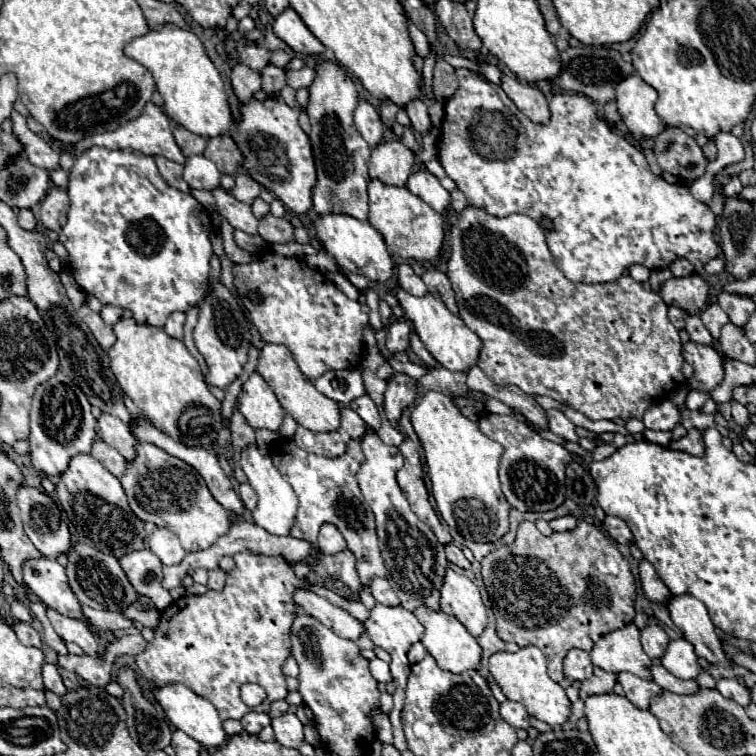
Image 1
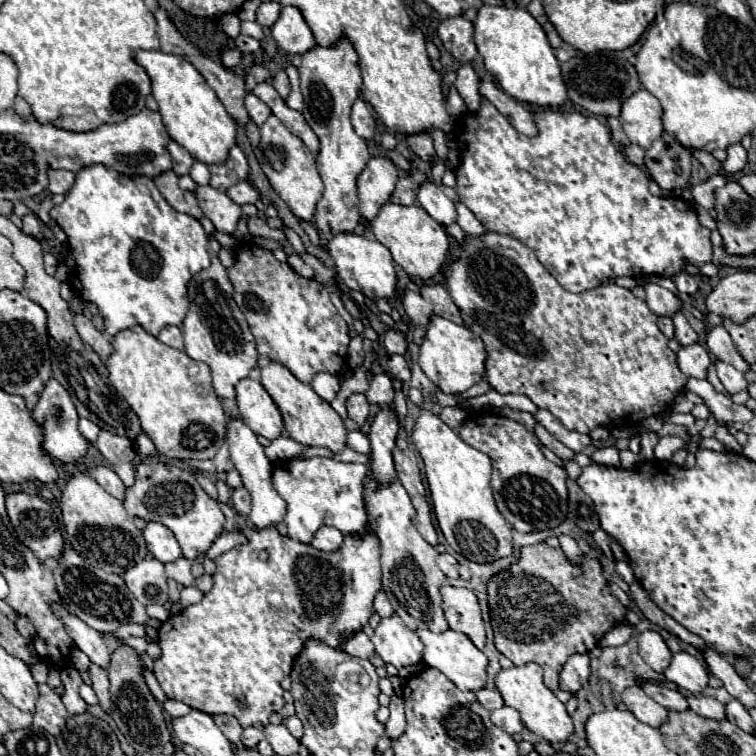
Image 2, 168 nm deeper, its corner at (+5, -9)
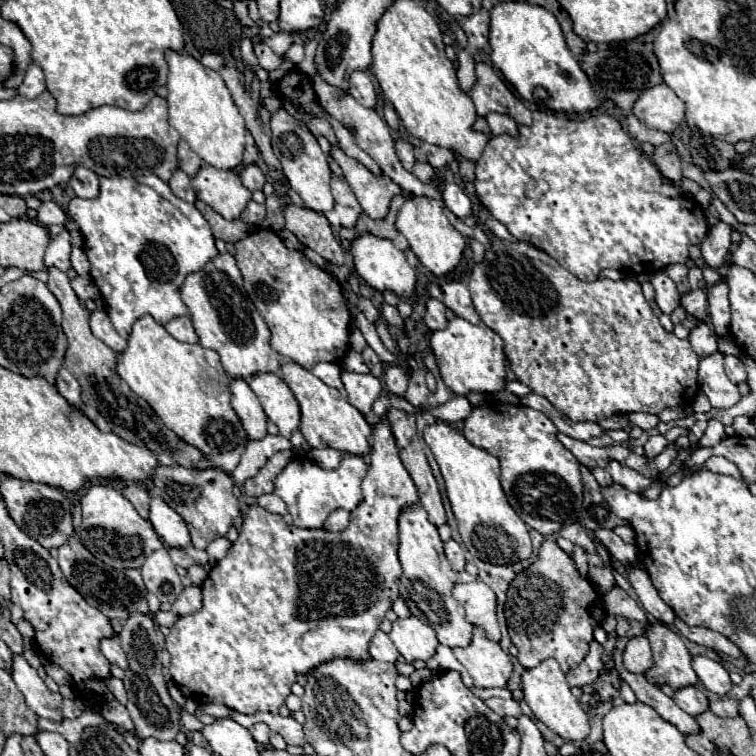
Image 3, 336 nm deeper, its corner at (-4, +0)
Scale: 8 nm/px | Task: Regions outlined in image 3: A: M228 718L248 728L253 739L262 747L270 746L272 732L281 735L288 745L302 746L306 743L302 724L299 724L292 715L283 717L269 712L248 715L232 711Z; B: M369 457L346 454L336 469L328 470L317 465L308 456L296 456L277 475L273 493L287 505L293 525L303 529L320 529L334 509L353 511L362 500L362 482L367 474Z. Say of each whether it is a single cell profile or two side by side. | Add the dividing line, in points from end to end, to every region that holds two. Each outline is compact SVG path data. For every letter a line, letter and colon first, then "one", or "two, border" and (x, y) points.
A: two, border (248, 728), (255, 722), (264, 722), (272, 731)
B: one

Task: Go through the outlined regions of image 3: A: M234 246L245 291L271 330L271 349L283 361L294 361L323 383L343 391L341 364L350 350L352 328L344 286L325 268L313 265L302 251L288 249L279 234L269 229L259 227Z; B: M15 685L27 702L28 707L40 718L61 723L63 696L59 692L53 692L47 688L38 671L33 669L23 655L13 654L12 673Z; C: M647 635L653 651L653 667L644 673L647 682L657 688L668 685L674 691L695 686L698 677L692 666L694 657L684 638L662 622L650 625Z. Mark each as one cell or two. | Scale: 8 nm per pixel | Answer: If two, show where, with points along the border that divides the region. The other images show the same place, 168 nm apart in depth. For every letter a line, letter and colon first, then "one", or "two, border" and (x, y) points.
A: two, border (340, 365), (335, 362), (321, 361), (317, 362), (310, 369)
B: one
C: one

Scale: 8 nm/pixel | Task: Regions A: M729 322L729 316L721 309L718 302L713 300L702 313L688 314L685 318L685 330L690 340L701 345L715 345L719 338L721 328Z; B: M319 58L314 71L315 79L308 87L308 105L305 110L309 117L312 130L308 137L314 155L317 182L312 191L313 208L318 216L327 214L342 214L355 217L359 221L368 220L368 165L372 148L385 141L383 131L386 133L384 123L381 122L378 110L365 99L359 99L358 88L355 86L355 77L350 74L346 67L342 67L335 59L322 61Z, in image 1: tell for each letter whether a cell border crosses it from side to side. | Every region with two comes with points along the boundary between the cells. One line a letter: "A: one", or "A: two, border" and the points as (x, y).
A: two, border (700, 314), (699, 318), (702, 324), (714, 340)
B: two, border (360, 100), (353, 112), (354, 127), (371, 148)

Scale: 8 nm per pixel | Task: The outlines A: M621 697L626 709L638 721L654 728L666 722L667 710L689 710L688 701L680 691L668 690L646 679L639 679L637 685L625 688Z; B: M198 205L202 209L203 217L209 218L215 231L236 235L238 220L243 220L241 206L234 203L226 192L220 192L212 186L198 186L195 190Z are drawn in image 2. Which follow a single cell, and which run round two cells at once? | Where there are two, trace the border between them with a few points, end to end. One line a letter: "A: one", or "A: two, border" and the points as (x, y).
A: two, border (637, 684), (652, 698), (667, 709)
B: one

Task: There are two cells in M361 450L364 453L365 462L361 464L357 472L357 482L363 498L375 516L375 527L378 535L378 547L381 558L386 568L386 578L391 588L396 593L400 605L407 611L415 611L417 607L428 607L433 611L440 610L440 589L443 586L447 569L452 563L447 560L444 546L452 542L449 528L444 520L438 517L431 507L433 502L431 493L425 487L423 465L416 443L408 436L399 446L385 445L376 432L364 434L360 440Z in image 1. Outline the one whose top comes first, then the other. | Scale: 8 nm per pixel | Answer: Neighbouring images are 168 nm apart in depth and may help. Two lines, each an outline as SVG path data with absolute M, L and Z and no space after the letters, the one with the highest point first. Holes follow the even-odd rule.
M376 432L364 434L360 440L361 450L364 453L365 462L361 464L357 472L357 482L363 498L367 501L369 508L375 516L375 527L378 535L378 547L381 551L381 558L386 568L386 578L391 588L396 593L400 605L407 611L415 611L417 607L428 607L433 611L440 610L440 589L443 586L447 569L452 563L447 560L444 545L437 541L433 531L426 523L422 523L411 510L409 501L405 498L396 480L396 473L401 470L404 459L398 446L385 445Z
M406 436L398 448L404 459L404 464L401 470L396 473L397 484L409 501L411 510L417 518L431 528L439 543L444 546L448 545L452 542L449 528L431 507L433 501L431 493L425 487L423 465L421 465L416 443Z

